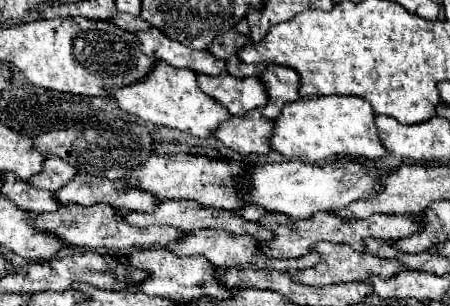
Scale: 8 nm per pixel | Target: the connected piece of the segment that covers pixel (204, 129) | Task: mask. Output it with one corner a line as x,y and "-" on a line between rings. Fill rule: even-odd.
157,62
153,72
133,84
119,90
113,90
111,96
119,102
119,106
135,116
139,116
145,122
153,122
157,126
177,128
181,132
187,132
197,138
211,138
219,124
231,120
231,114
227,108
223,108
217,100
211,100
197,84
197,74
189,68
171,68
169,64

